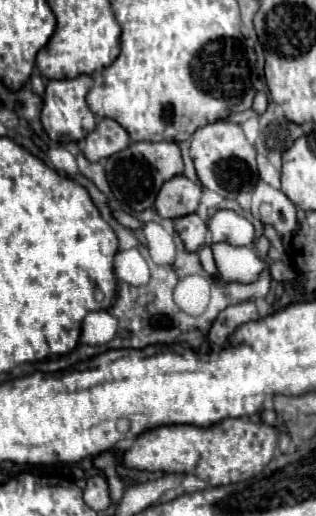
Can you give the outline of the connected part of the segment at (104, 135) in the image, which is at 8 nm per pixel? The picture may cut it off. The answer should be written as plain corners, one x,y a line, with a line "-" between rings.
102,118
96,124
96,130
82,142
82,152
90,162
100,162
118,150
126,150
126,146
130,146
128,132
112,118

